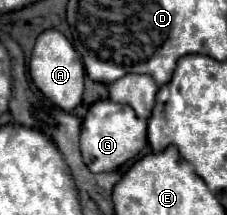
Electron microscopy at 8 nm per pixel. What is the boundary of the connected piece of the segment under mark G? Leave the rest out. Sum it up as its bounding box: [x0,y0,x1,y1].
[80,99,146,173]

